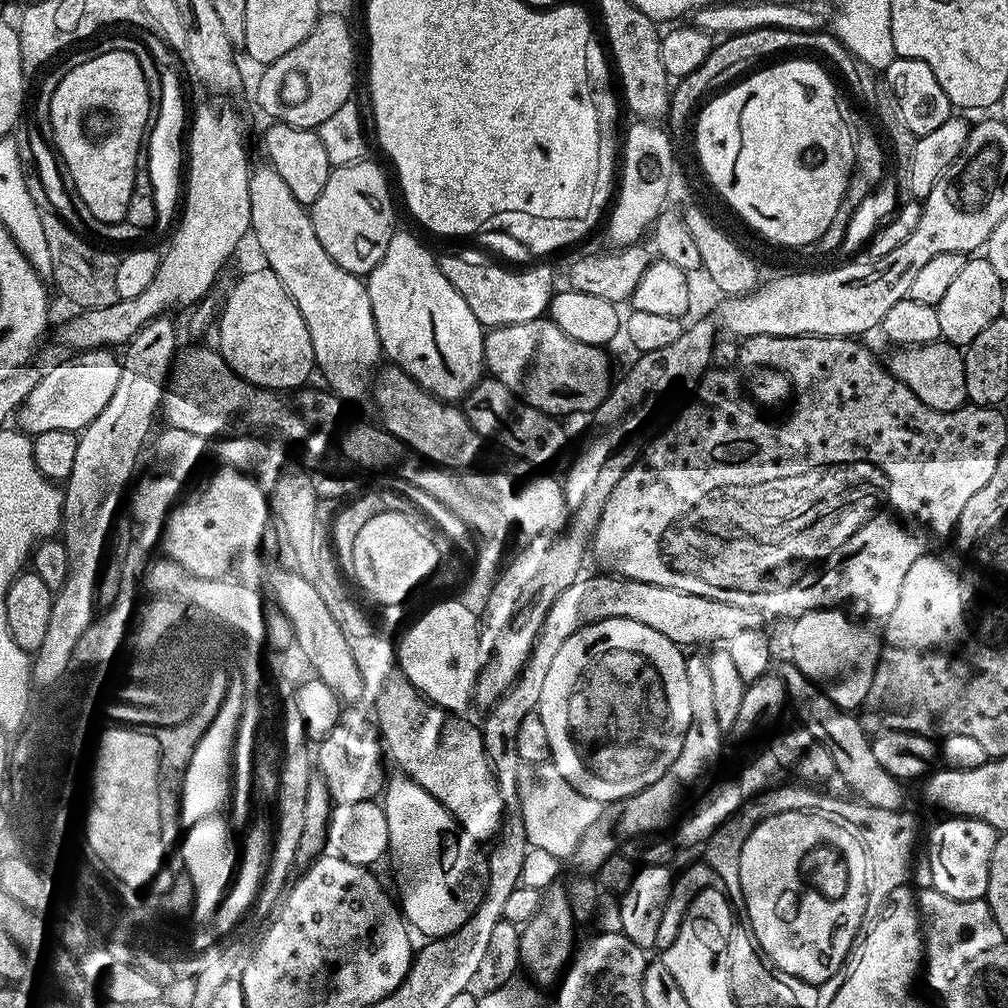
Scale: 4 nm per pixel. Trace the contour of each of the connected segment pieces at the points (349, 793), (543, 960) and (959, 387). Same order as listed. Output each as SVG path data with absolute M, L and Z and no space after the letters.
M348 706L341 711L338 722L330 734L319 741L317 748L320 749L314 752L315 771L324 780L328 795L337 804L371 800L382 792L382 777L385 775L383 764L386 764L386 760L382 755L380 733L369 713L363 707L356 707L360 706Z
M553 886L543 893L538 910L534 918L530 918L520 928L520 963L528 971L527 979L533 985L555 985L563 977L565 968L568 967L574 955L572 939L578 931L570 914L568 893L563 887Z
M947 342L923 344L906 348L897 347L896 352L886 360L888 371L893 372L926 406L943 412L953 412L965 407L968 395L966 394L966 370L964 369L964 353L957 345Z

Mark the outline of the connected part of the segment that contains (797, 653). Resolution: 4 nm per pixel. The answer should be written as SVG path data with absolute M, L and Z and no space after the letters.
M839 607L817 608L814 612L803 612L791 621L792 629L788 632L788 648L792 651L791 663L802 670L802 674L807 680L813 680L815 684L827 686L828 697L834 701L838 707L845 710L859 709L868 697L870 682L876 669L876 659L880 656L881 637L876 636L864 624L859 624L856 620L851 620L846 613L840 612Z

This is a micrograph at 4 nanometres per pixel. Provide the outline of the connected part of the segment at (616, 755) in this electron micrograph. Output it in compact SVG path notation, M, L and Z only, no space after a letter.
M606 618L584 628L579 628L552 656L550 670L546 670L546 682L542 682L542 694L538 711L542 718L542 726L546 728L546 742L548 743L548 755L550 763L560 771L562 778L578 790L578 794L586 794L586 798L594 798L601 802L616 800L623 802L635 792L641 792L650 782L662 778L662 774L678 758L678 750L682 746L684 731L690 718L690 706L688 705L688 683L686 682L686 659L681 645L670 642L670 638L658 634L658 630L650 630L650 626L642 626L642 622L630 622L630 618Z

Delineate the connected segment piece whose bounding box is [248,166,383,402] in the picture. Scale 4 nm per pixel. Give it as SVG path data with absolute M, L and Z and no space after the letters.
M253 167L248 178L251 235L256 236L256 244L264 255L263 263L278 274L278 282L286 286L286 294L294 298L294 306L298 306L306 330L310 330L316 368L322 372L325 385L344 402L360 400L367 390L369 393L370 377L383 355L367 283L342 270L342 266L322 250L309 209L290 194L290 186L282 182L278 170L263 167Z

